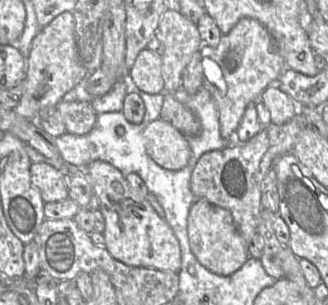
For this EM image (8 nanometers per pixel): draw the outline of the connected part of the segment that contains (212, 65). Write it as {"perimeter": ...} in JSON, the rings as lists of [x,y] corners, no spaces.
{"perimeter":[[[249,17],[241,18],[227,34],[222,35],[216,46],[203,43],[199,51],[203,58],[203,87],[209,91],[218,109],[221,135],[227,142],[234,142],[236,130],[246,107],[250,103],[254,103],[273,81],[278,80],[287,66],[265,26],[258,20]]]}

